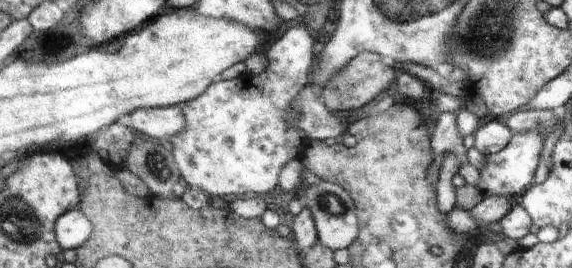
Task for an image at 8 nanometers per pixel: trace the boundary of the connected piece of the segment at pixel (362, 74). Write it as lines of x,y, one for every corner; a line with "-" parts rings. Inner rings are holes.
363,51
357,54
349,64
345,65
327,81
320,97
323,104
332,111
351,111
359,109
371,99
375,99
381,91
385,91
395,79
395,71
389,65
383,65
379,55
369,51

